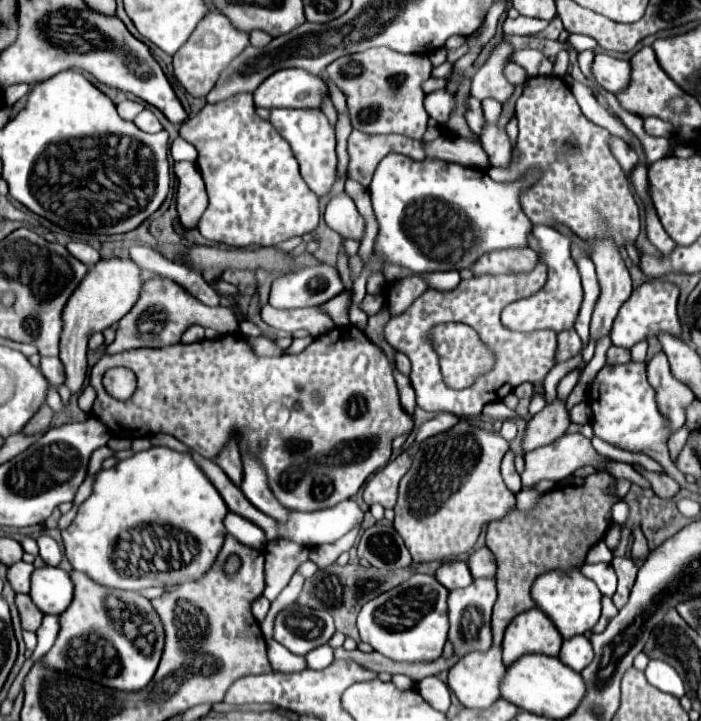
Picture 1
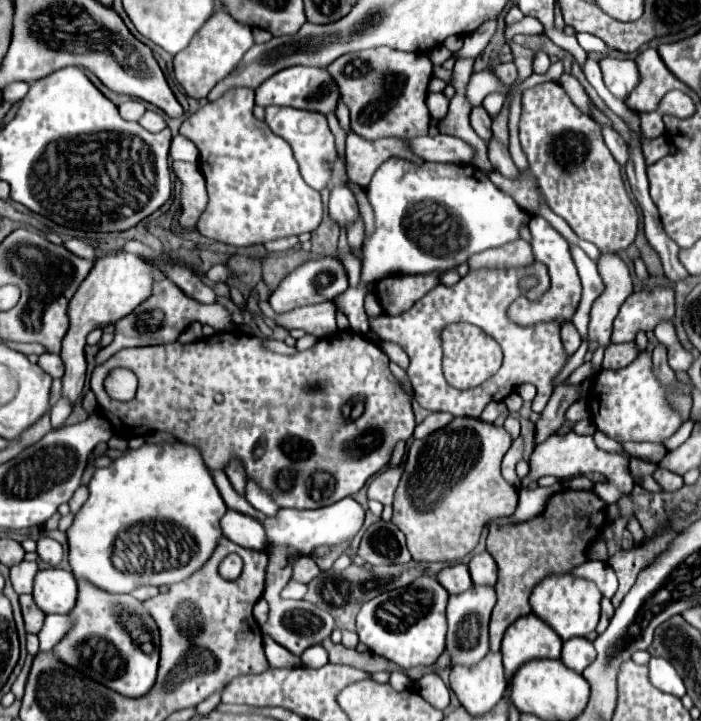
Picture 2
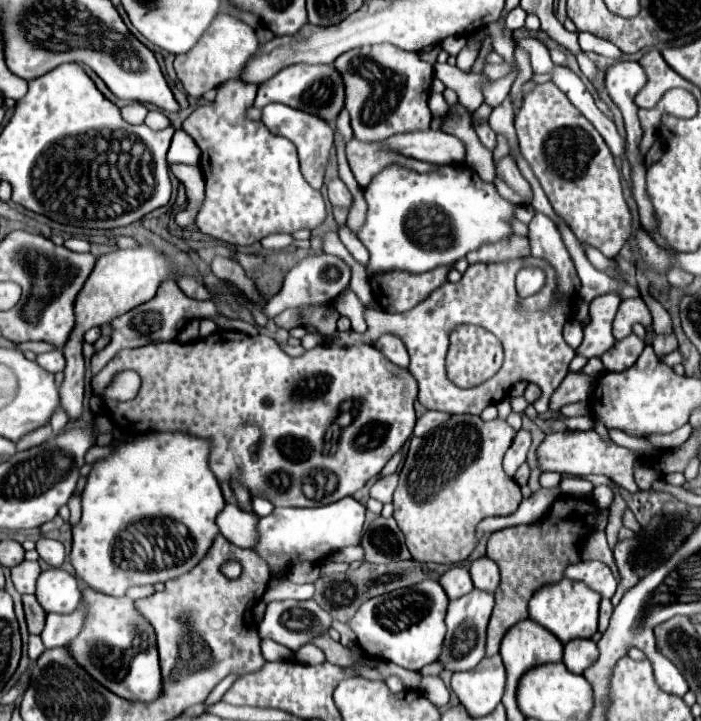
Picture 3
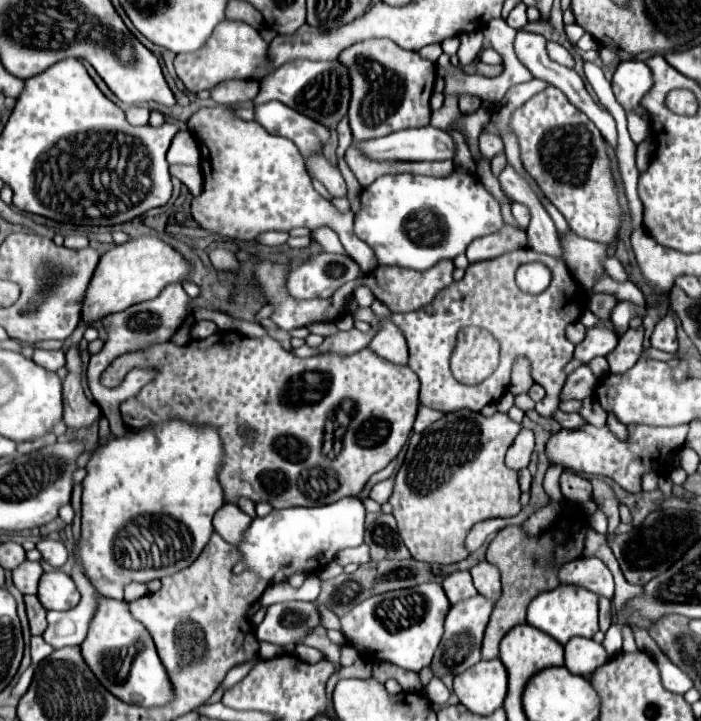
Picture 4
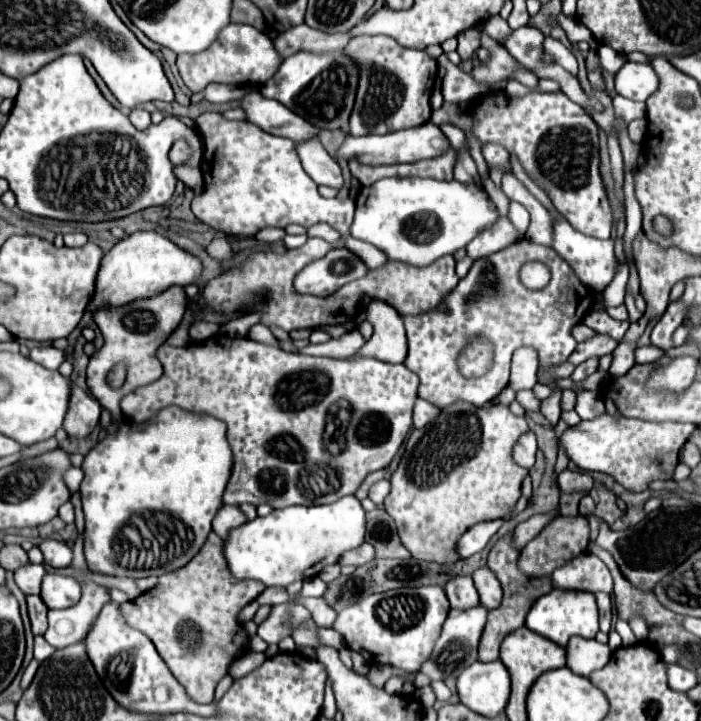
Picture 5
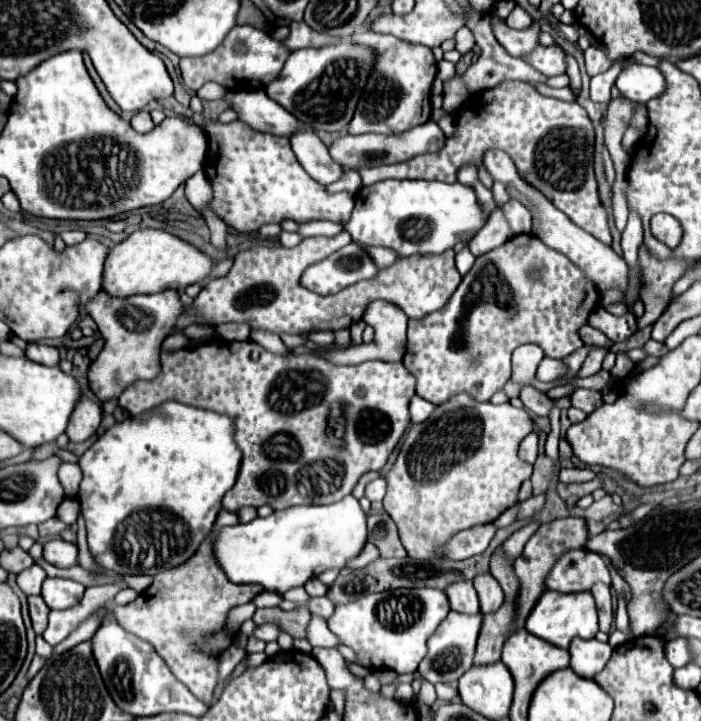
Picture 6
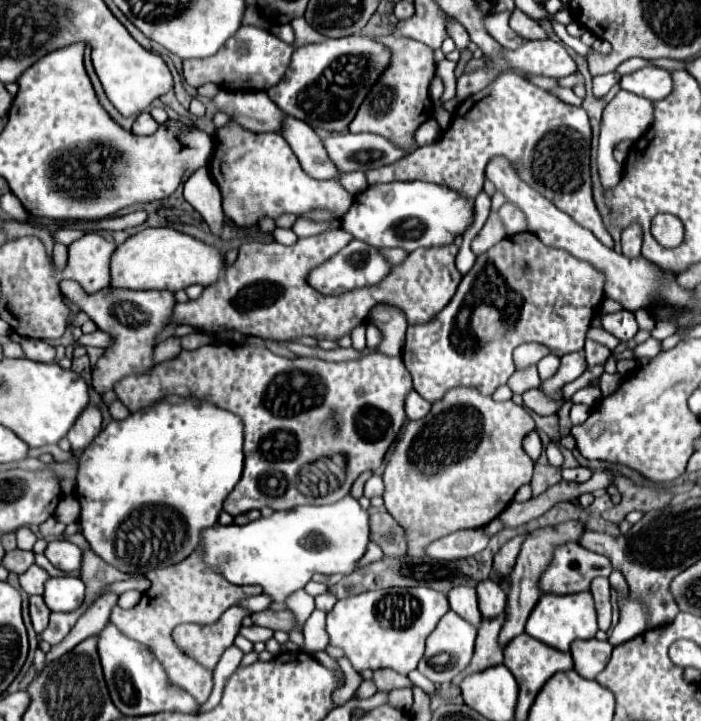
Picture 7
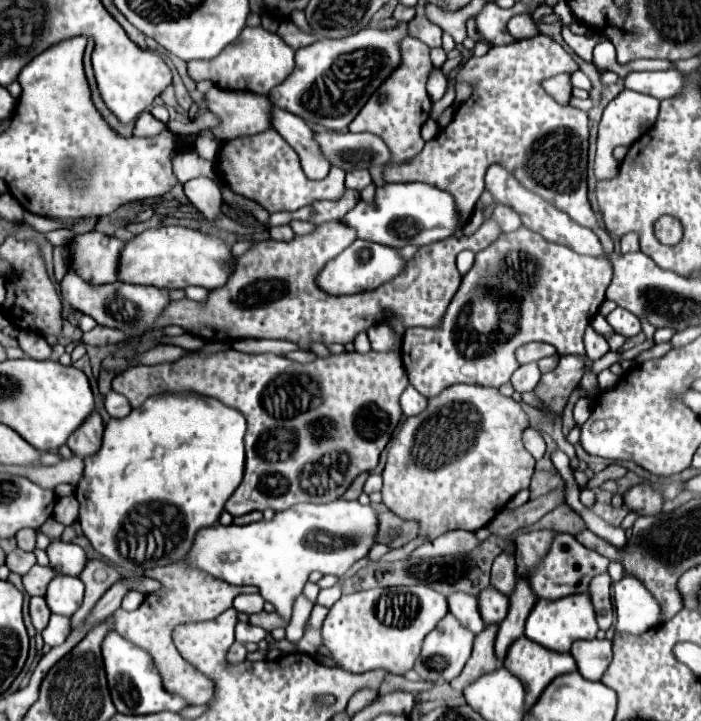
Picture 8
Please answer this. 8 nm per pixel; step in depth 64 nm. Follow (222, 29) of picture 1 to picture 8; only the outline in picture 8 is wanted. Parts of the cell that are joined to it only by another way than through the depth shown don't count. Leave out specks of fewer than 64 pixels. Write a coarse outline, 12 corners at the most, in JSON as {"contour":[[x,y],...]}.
{"contour":[[246,28],[188,74],[266,96],[294,70],[278,34]]}

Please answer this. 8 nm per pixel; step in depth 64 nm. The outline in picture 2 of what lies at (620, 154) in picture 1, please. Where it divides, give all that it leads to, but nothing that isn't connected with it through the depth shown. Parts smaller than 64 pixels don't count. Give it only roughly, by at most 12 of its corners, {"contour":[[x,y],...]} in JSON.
{"contour":[[600,124],[604,142],[620,166],[628,160],[628,146],[610,124]]}

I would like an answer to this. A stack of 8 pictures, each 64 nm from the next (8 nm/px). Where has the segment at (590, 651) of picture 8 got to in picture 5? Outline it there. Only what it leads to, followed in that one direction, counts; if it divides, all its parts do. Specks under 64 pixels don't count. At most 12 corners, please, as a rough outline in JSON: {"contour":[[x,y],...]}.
{"contour":[[574,636],[566,666],[590,676],[608,664],[608,644]]}

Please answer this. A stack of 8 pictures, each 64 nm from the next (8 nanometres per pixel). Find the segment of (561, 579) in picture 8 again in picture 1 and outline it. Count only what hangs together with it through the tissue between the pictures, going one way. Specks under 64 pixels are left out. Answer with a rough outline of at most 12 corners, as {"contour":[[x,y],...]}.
{"contour":[[584,564],[580,572],[594,580],[604,596],[614,596],[616,574],[610,564]]}

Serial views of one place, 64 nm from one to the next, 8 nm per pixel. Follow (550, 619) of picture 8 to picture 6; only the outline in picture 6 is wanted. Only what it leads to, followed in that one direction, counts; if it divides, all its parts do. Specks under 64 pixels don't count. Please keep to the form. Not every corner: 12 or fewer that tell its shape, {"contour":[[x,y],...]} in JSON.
{"contour":[[546,590],[526,630],[558,648],[594,638],[590,592]]}

